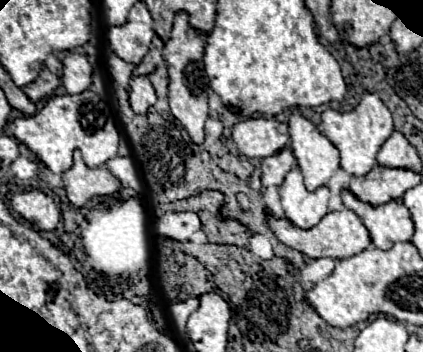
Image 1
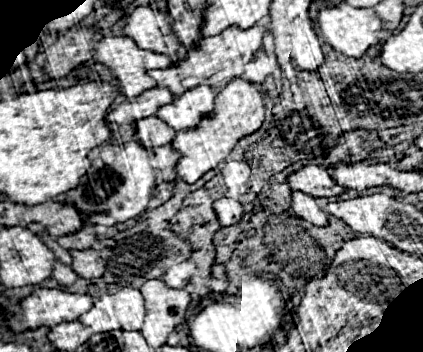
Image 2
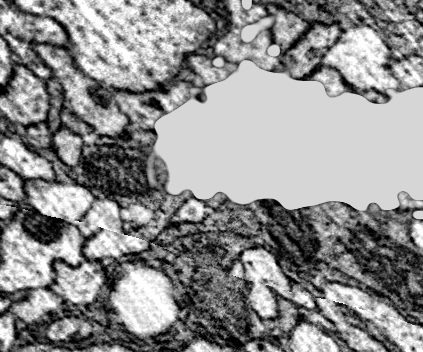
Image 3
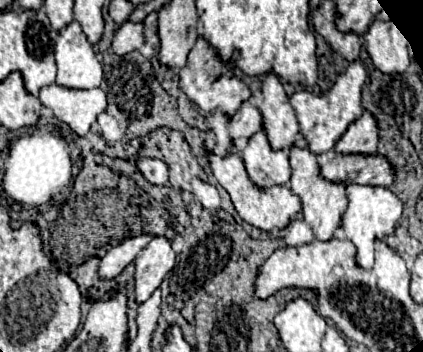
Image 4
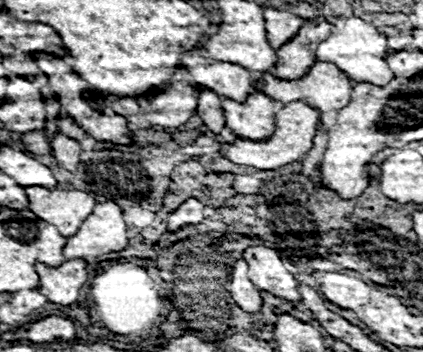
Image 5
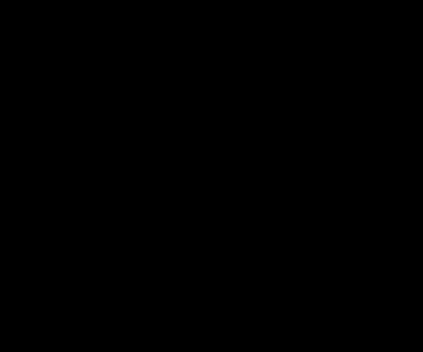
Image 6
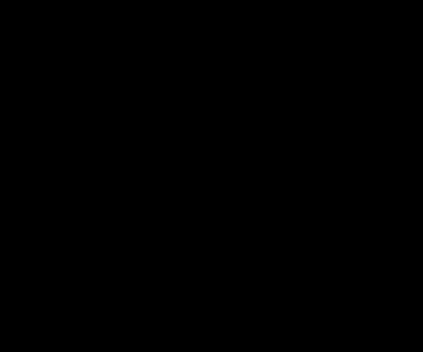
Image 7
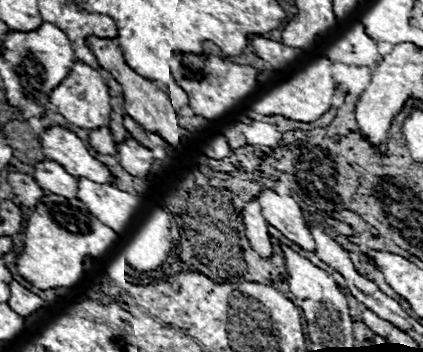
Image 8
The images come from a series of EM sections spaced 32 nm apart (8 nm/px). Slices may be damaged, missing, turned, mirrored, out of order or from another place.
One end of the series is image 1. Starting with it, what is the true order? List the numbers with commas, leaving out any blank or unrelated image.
1, 5, 3, 4, 8, 2

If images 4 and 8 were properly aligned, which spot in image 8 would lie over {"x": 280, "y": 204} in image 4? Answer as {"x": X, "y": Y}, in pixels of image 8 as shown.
{"x": 318, "y": 77}

